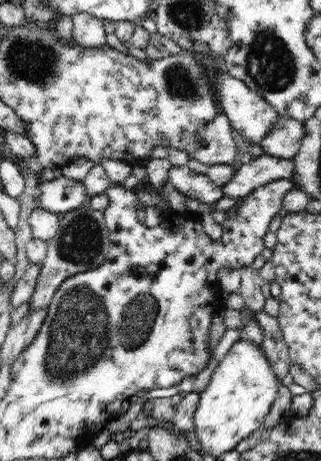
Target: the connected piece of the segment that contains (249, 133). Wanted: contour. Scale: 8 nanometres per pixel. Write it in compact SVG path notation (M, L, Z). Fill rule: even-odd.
M229 73L218 76L218 90L218 104L232 128L251 145L261 145L281 117L273 105Z

